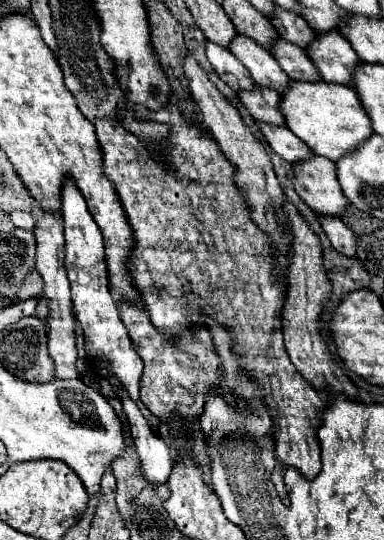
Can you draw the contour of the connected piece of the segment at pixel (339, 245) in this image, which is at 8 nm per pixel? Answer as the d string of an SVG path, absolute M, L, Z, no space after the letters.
M321 216L319 220L321 220L321 226L323 226L325 234L331 238L333 248L339 254L347 254L347 256L357 254L357 238L345 222L341 222L339 218L325 218L325 216Z

